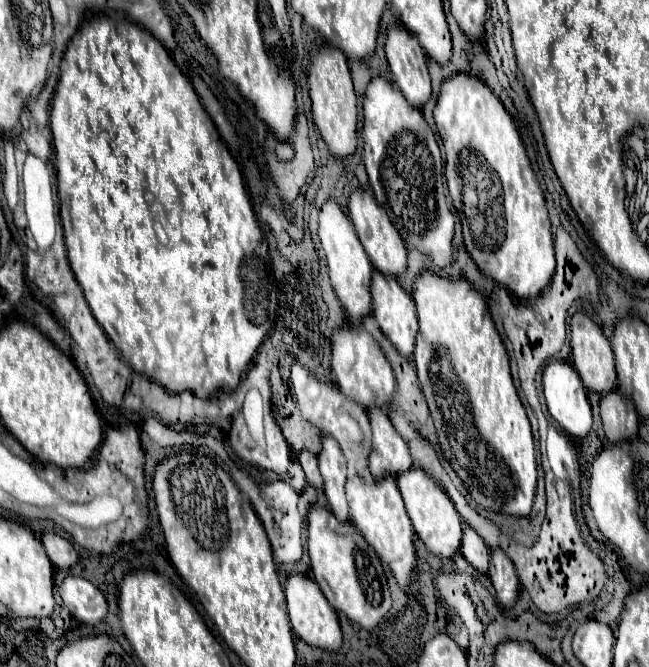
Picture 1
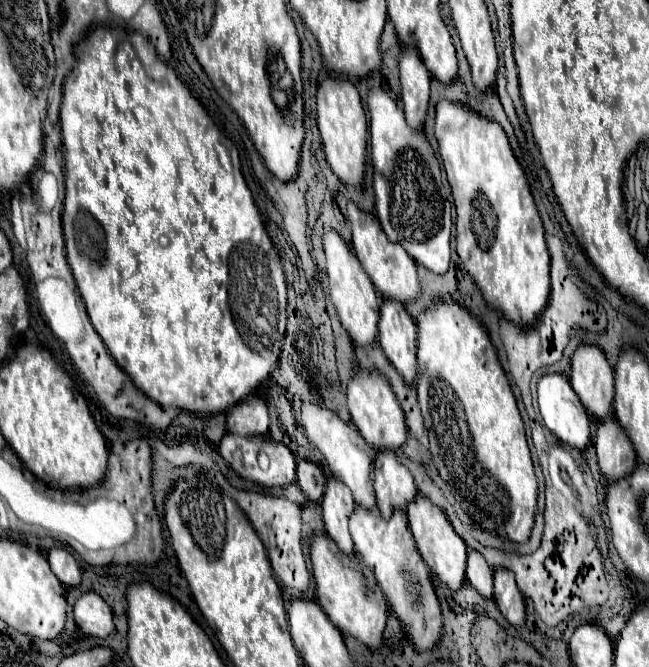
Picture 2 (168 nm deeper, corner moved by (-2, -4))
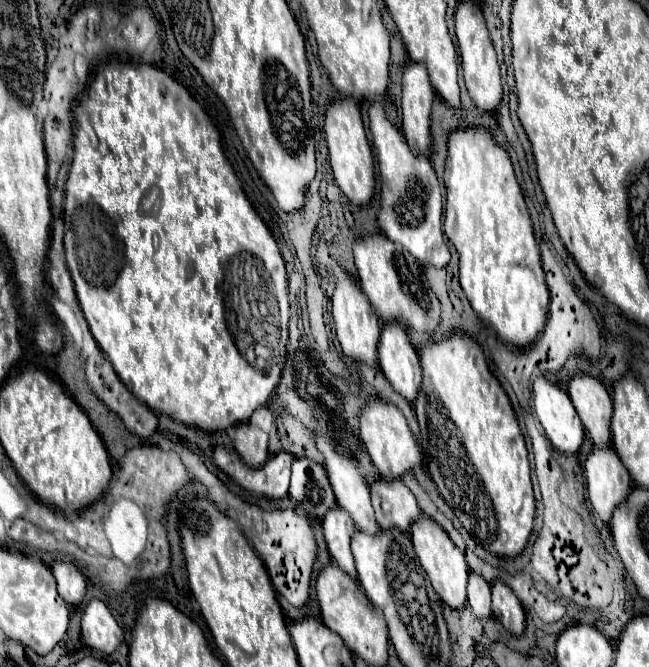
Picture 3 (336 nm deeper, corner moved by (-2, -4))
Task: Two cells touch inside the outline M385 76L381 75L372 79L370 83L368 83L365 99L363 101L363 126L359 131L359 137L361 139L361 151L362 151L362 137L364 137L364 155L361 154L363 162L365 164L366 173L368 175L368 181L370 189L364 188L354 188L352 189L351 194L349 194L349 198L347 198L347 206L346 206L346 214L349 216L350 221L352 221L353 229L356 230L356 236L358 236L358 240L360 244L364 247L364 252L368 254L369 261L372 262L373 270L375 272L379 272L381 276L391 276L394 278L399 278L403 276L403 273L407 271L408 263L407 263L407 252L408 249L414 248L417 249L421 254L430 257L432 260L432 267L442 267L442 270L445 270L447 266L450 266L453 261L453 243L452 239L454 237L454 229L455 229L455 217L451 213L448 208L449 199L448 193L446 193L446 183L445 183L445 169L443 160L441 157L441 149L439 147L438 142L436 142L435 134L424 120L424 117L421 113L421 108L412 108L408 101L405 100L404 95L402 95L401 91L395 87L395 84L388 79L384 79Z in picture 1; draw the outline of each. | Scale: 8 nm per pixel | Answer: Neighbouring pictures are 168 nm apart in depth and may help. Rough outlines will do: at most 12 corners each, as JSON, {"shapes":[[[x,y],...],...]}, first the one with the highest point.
{"shapes":[[[381,75],[363,101],[371,192],[445,270],[455,217],[421,108]],[[354,188],[346,214],[373,270],[407,271],[402,237],[370,189]]]}

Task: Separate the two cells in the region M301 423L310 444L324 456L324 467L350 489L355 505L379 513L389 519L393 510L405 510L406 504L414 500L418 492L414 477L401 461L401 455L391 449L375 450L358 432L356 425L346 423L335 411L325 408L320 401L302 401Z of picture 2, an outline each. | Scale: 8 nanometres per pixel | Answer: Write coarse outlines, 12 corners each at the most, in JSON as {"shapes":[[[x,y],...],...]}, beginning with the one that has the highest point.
{"shapes":[[[320,401],[301,423],[355,505],[377,510],[377,450]],[[391,449],[377,450],[373,488],[389,519],[418,492],[414,477]]]}

